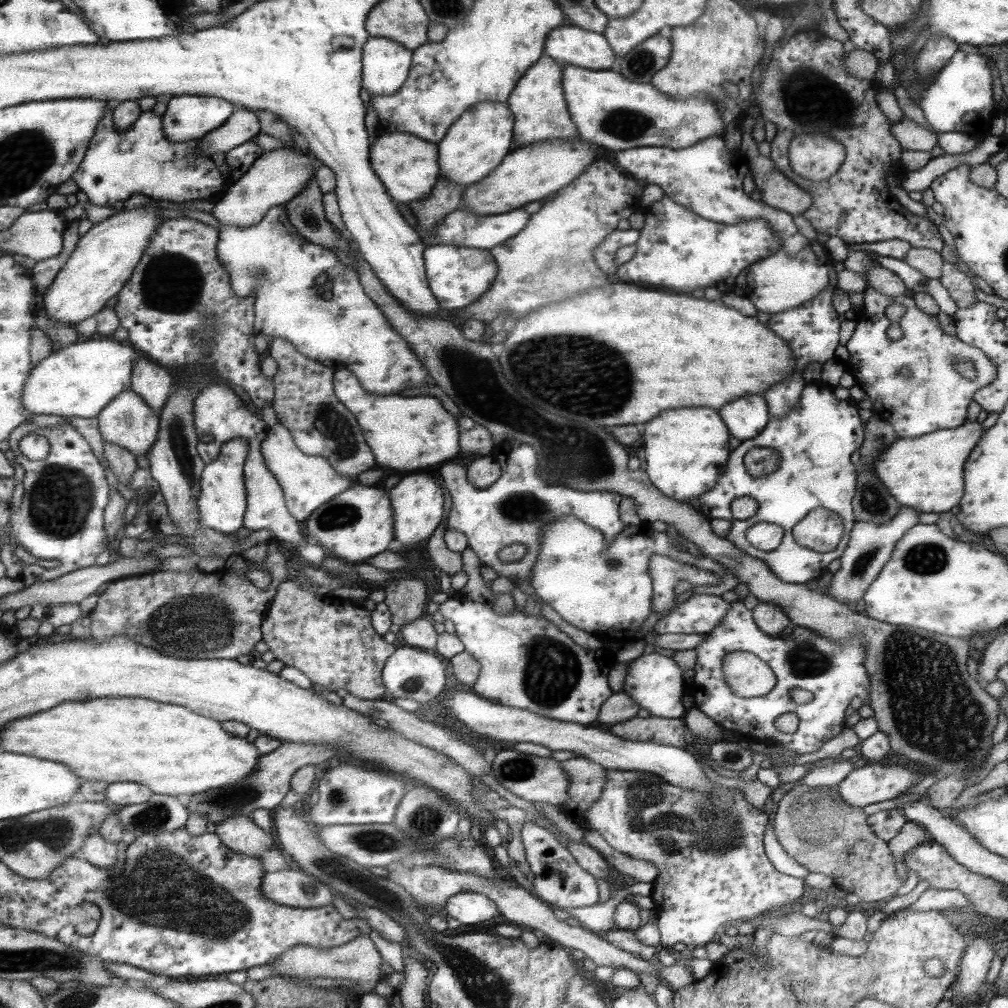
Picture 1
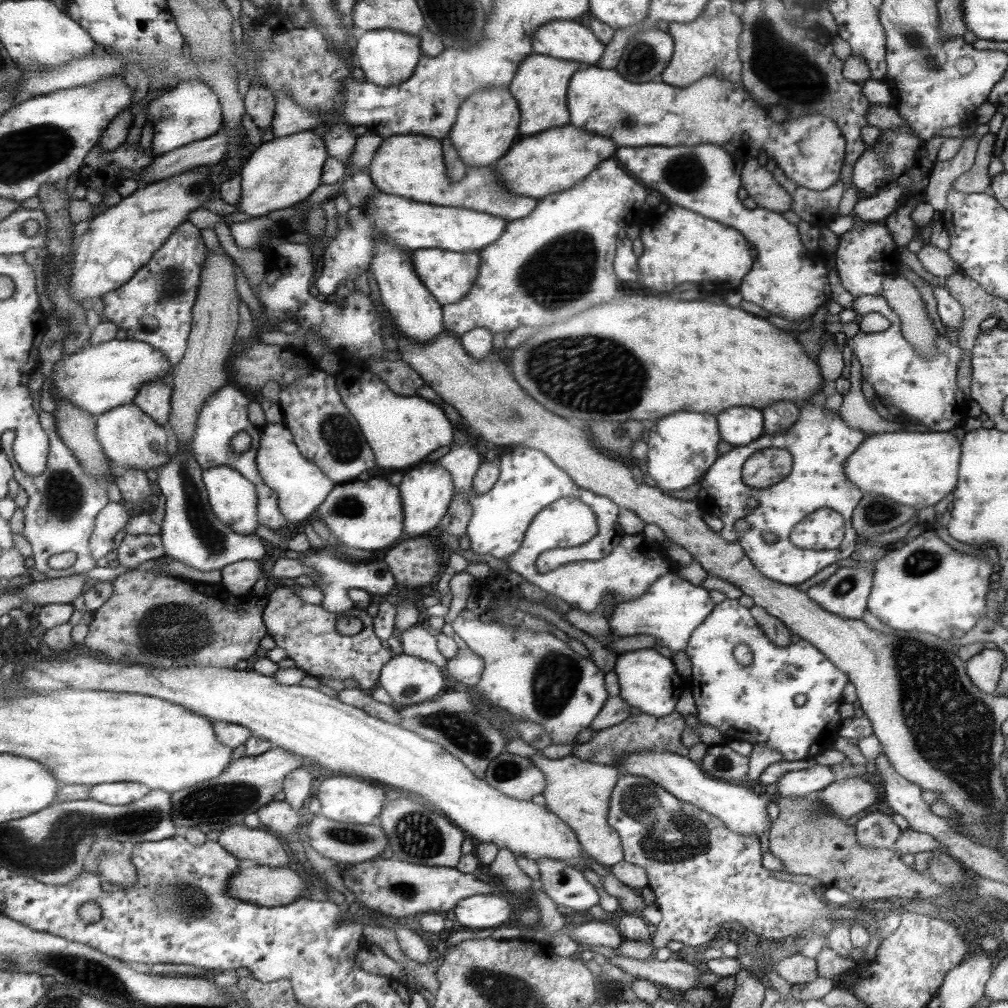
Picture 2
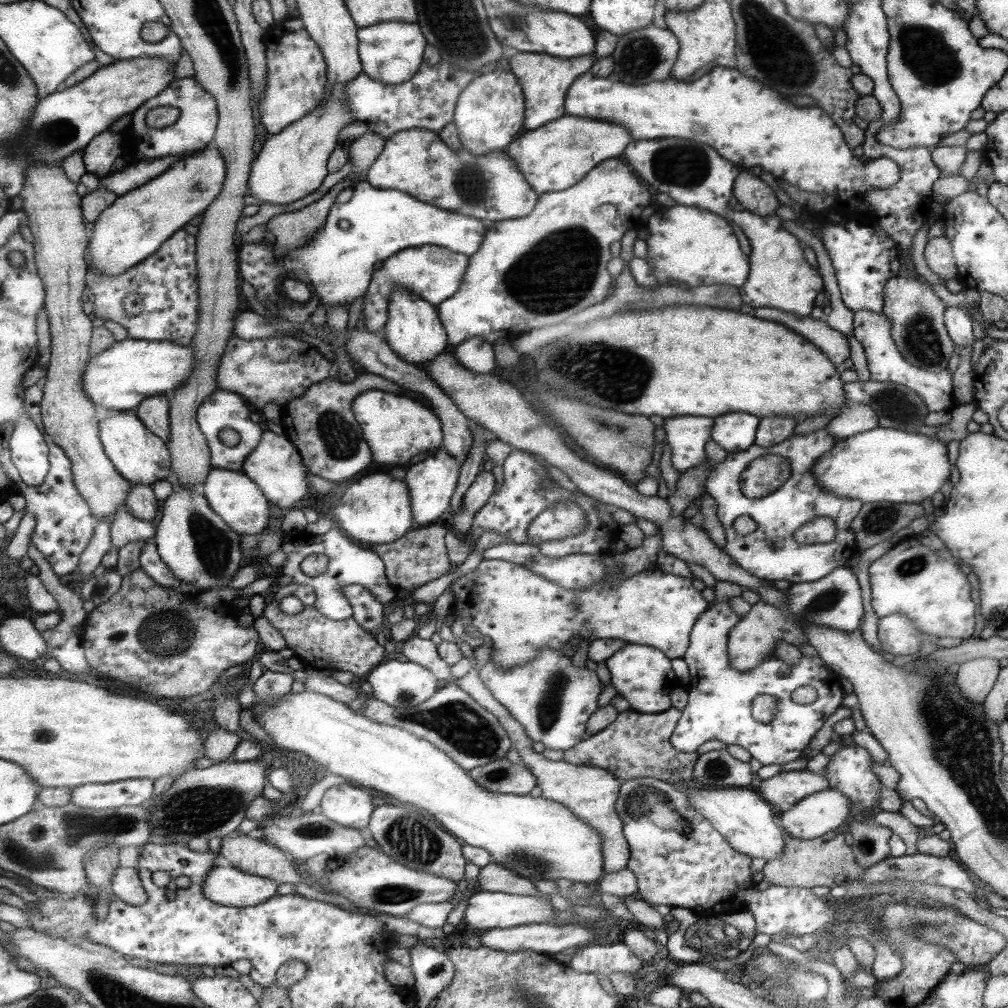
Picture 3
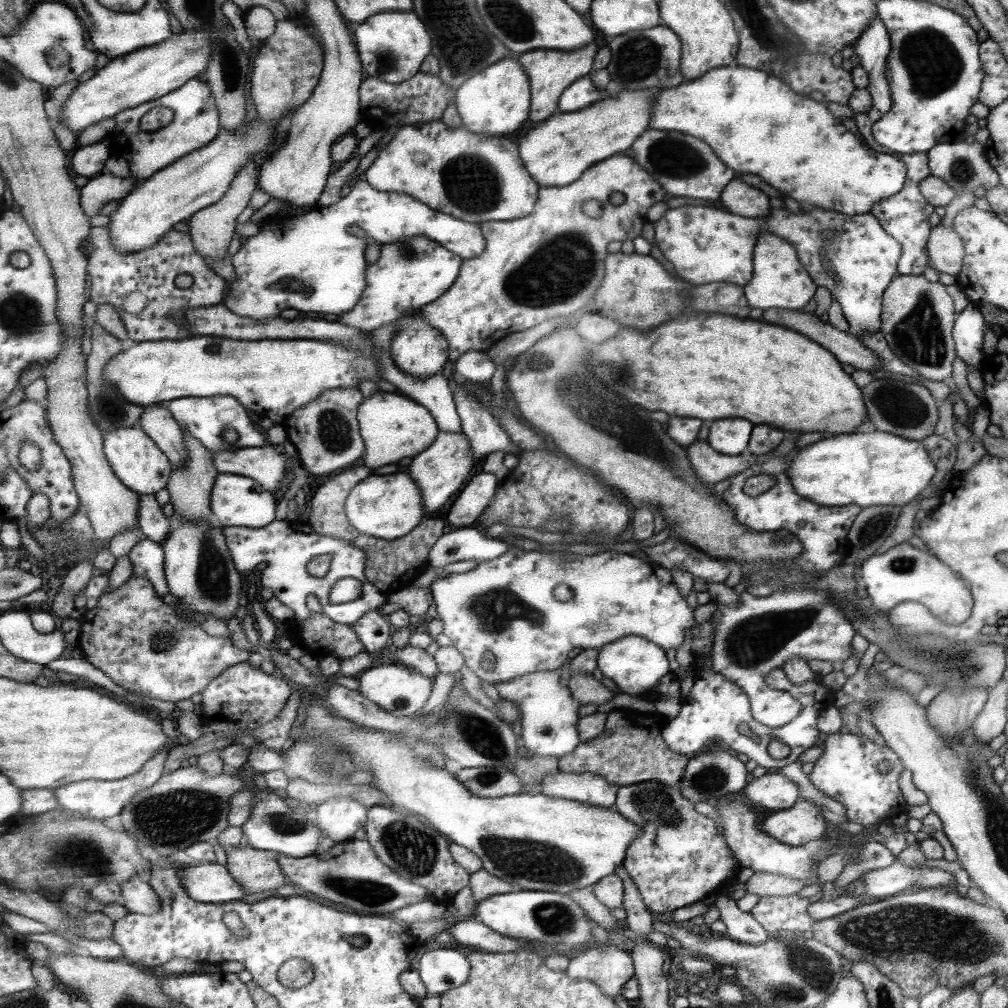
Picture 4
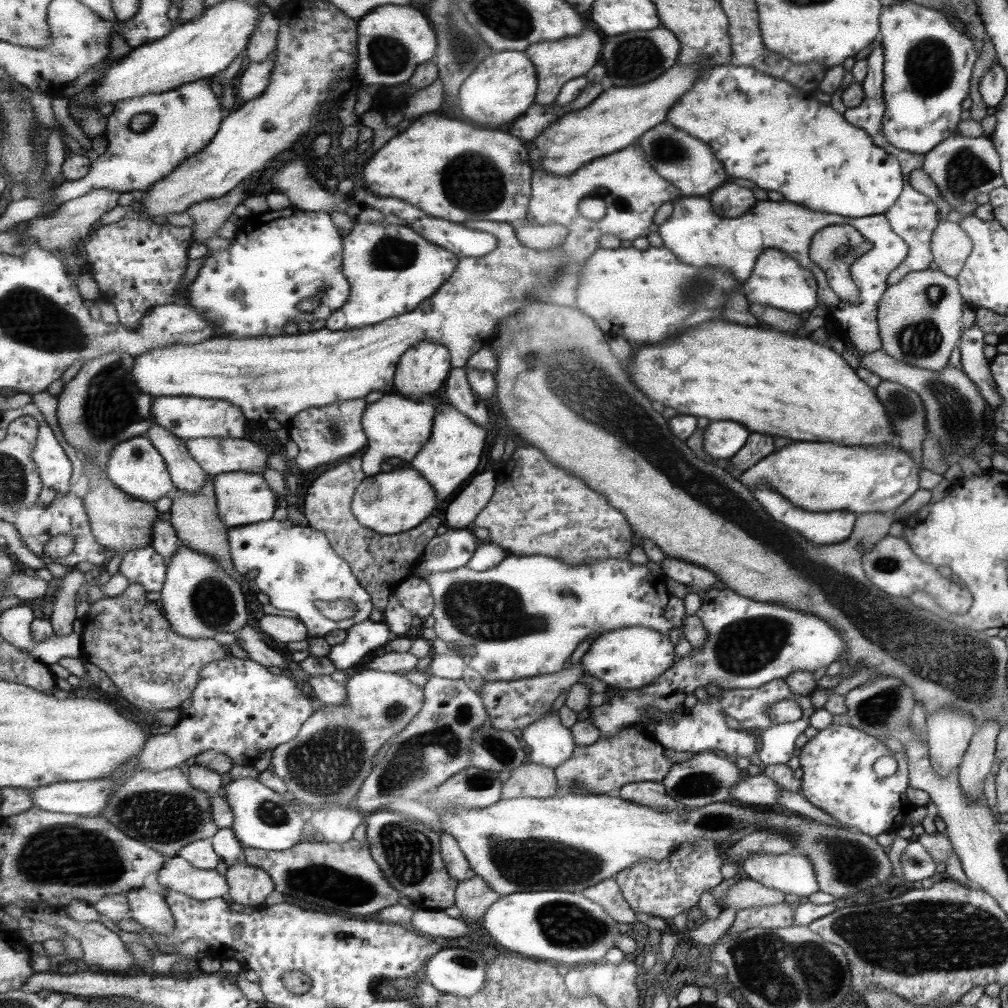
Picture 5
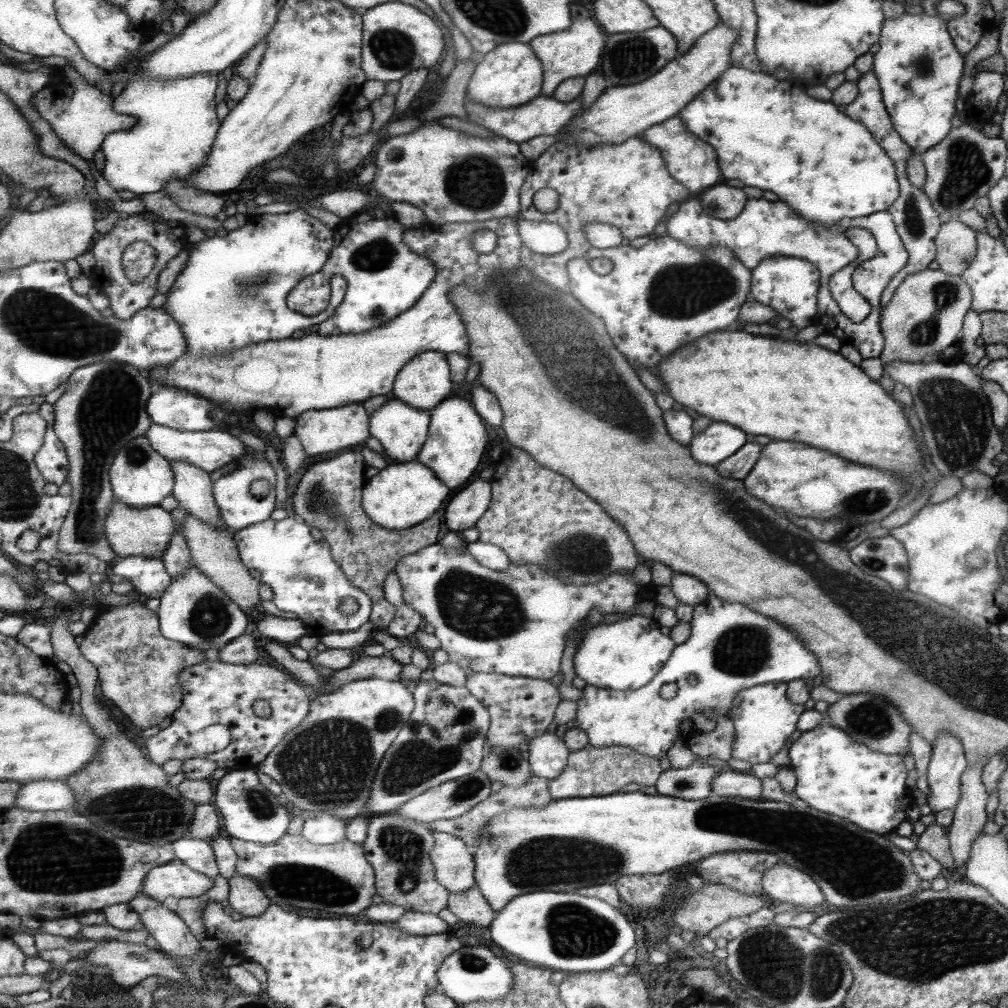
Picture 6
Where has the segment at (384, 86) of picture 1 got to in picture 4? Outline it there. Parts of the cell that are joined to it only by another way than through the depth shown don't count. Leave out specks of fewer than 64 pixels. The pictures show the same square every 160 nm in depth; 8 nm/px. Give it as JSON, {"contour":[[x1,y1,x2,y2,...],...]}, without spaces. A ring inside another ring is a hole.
{"contour":[[380,12,371,15,365,22,353,25,353,36,357,45,362,69,369,77,389,84,398,84,418,73,423,59,430,54,429,31,419,22,413,12]]}

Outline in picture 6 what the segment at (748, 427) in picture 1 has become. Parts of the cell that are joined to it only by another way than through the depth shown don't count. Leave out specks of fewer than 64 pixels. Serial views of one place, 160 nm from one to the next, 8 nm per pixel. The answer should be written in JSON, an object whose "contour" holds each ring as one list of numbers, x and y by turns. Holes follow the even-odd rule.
{"contour":[[713,421,703,432,694,435,687,447,690,449,690,455,699,464,716,466,745,443,745,432,733,428,731,424]]}

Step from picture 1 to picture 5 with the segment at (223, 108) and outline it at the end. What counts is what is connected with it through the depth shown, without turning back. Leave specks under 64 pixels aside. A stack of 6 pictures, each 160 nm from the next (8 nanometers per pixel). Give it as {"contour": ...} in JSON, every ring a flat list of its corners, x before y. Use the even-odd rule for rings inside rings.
{"contour":[[201,79,161,94,116,102,113,111,107,116,106,153,98,156,89,175,82,180,61,179,60,185,54,190,53,203,63,205,69,200,89,194,96,188,112,188,119,192,141,190,146,193,153,185,156,186,175,173,175,169,181,164,209,147,211,141,218,136,225,119,221,108,221,101,219,103,209,79],[138,114,152,114,154,125,146,131,135,132,130,128,130,124]]}

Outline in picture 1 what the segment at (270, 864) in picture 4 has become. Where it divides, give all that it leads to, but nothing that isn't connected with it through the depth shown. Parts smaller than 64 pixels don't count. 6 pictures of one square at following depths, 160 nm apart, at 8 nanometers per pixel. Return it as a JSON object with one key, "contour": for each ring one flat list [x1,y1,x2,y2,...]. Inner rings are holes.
{"contour":[[249,815,228,818,217,824,215,832,223,844,247,856,263,856,275,846,270,832,259,828]]}

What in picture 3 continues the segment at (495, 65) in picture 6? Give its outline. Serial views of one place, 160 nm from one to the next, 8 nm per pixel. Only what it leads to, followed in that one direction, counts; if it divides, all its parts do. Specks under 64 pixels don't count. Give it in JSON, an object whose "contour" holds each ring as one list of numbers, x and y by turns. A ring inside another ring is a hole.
{"contour":[[489,68,475,74,453,108,452,121,457,127,460,146,475,156,505,150,521,130,524,98,517,77,505,68]]}

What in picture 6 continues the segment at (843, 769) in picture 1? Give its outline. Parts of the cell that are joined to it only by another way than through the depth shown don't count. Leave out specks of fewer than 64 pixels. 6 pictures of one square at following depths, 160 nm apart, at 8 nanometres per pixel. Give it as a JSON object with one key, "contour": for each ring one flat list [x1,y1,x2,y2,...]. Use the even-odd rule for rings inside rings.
{"contour":[[723,769,711,782,711,794,724,797,741,797,753,800,759,798,761,783,755,776,729,769]]}

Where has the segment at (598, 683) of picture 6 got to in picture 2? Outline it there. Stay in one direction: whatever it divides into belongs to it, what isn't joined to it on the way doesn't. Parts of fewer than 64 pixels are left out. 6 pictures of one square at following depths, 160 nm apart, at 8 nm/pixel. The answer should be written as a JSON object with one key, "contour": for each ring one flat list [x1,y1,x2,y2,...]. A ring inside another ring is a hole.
{"contour":[[652,649,623,652,616,657,612,671,616,674,619,683,618,698,649,716,670,715,674,711,674,704,679,694,687,686,687,683,675,672,671,659,663,658]]}

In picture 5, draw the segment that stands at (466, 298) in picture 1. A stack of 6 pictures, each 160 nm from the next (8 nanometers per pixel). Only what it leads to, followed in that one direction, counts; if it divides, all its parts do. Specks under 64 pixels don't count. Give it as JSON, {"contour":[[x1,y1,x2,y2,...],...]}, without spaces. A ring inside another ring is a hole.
{"contour":[[354,222,343,236,342,267,350,282,350,294,345,304,333,311,325,326,332,331,347,331,381,323,382,320,413,311,422,301,428,300,454,273,458,264,455,253,433,245,414,229,396,224]]}

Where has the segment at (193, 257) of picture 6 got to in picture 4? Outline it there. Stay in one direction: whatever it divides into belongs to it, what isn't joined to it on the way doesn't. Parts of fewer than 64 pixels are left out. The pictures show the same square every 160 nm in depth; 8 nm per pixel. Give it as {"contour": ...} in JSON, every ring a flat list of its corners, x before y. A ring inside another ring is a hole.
{"contour":[[355,182,350,191,331,207,317,205,315,210,284,223,280,223,277,217,273,217,262,224,258,233,244,239,240,249,232,258,232,265,238,280,229,282,222,303,235,314,248,316,253,320,277,318,287,308,294,308,301,310,301,312,315,310,315,312,335,315,350,311,361,298,362,290,366,287,367,272,367,262,363,258,365,242,347,234,347,226,353,226,353,224,362,228,367,236,375,238,375,242,380,246,393,243,403,237,426,236,429,240,434,240,443,248,462,257,462,260,475,258,481,255,486,248,486,239,482,235,478,223,458,220,457,217,451,217,449,213,439,213,423,202,409,198,409,196,395,194,395,192,391,192,391,194,379,192,378,189,371,188,367,182],[285,280,299,280,305,290,289,290,285,286]]}

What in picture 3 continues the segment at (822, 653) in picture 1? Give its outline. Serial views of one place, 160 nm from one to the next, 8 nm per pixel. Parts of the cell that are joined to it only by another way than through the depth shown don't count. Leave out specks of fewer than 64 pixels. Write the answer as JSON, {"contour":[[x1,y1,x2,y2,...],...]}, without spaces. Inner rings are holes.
{"contour":[[719,603,707,607,698,617,698,620,695,620,694,627,690,631,689,647,682,657,687,664,689,673,689,682,685,687,688,700,683,710,680,710,681,716,675,723,674,732,669,738,670,743,678,752,689,753,696,752,697,746,707,742,707,740,719,740,726,745,741,746,751,755,751,759,759,762,761,767,772,764,781,767,802,756,803,751,809,746,811,738,815,736,815,732,823,726,823,721,839,706,841,696,843,696,839,690,839,678,835,676,833,670,827,669,819,658,808,658,803,655,801,655,797,665,787,665,785,662,779,661,779,658,771,656,759,666,747,672,739,672,738,669,730,665,728,644,731,630,741,619,742,617,735,613,729,604],[800,686,814,688,817,699,809,704,792,702,791,693],[760,694,769,695,777,701,774,719,767,725,752,716,753,698,760,696]]}

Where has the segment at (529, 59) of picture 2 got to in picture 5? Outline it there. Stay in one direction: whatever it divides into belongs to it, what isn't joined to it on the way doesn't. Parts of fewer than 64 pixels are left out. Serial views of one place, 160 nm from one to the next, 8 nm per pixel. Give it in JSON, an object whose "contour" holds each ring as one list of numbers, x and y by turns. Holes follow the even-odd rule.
{"contour":[[583,28,583,32,567,37,567,40,530,44,525,53,533,62,537,73,538,86,534,102,538,105,546,105,551,103,551,100,554,101,563,83,583,76,591,66,595,66,595,62,599,58,599,52,601,52,601,40,591,28]]}

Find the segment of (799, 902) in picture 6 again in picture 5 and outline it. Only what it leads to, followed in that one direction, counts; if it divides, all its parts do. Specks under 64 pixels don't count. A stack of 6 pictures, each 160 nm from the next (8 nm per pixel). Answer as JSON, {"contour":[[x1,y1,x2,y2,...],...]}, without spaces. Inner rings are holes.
{"contour":[[758,852,741,860,739,866,747,874,747,879,783,892,783,895,794,894,799,898,805,898,819,889,809,859,797,852,793,854]]}

